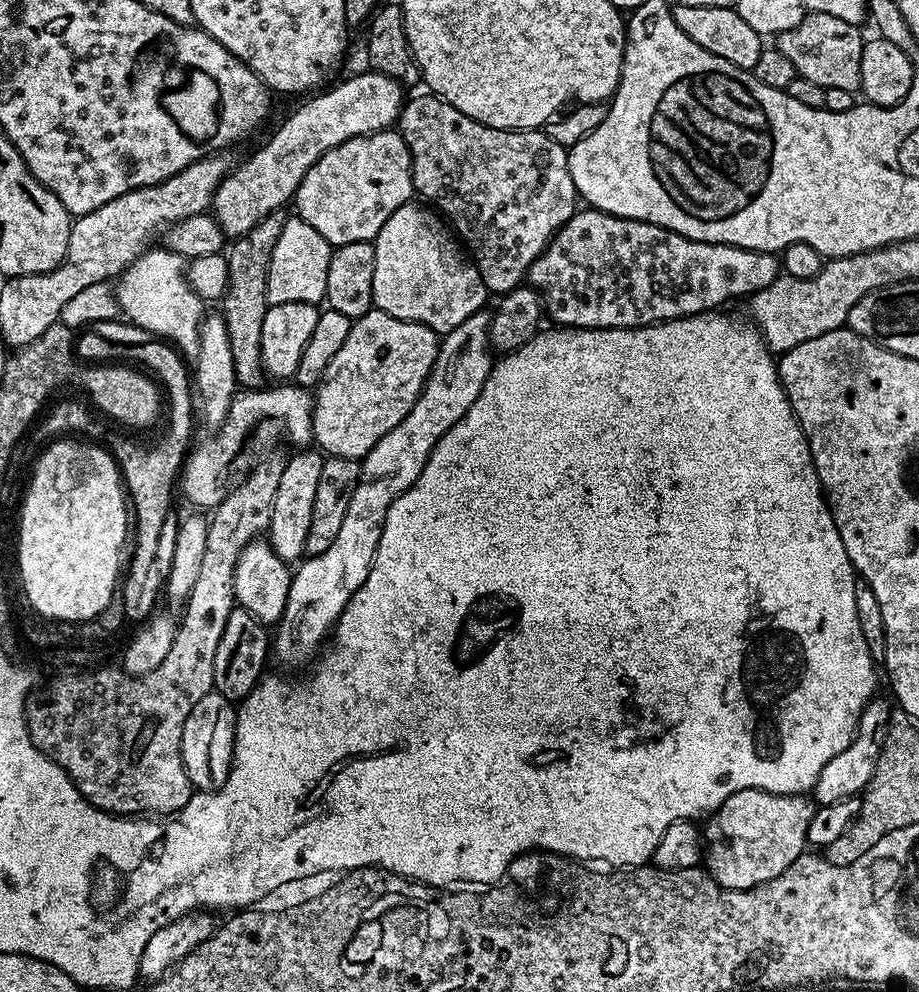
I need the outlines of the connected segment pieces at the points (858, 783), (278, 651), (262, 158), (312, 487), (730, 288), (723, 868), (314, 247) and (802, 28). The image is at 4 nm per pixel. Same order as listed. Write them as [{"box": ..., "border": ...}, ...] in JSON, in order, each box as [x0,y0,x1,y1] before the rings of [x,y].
[{"box":[814,698,894,805],"border":[[[879,698],[869,700],[862,710],[860,726],[856,737],[850,742],[850,746],[846,746],[846,750],[842,750],[842,754],[830,758],[830,762],[826,762],[826,766],[822,766],[822,774],[818,774],[814,789],[814,800],[817,805],[859,797],[867,788],[870,778],[878,766],[878,758],[882,754],[882,746],[888,733],[888,723],[892,721],[894,708],[891,703],[889,704]]]},{"box":[270,310,494,668],"border":[[[481,310],[470,314],[470,318],[462,322],[462,326],[454,326],[454,330],[443,333],[436,361],[426,378],[418,402],[414,402],[410,414],[406,414],[406,418],[402,418],[402,422],[398,422],[398,426],[394,426],[390,434],[383,436],[360,461],[360,477],[358,486],[354,486],[354,498],[350,498],[350,506],[346,506],[346,518],[342,518],[342,527],[338,530],[338,534],[334,534],[334,542],[330,542],[330,550],[317,556],[301,559],[298,564],[300,569],[292,572],[286,610],[275,625],[274,639],[270,644],[274,660],[278,663],[285,664],[288,668],[300,668],[308,663],[311,665],[314,657],[321,651],[322,645],[335,629],[338,618],[346,610],[350,598],[362,586],[362,582],[366,582],[366,578],[372,575],[374,554],[378,550],[378,542],[382,538],[382,526],[386,522],[386,514],[390,506],[416,481],[418,474],[422,474],[422,466],[426,466],[434,446],[444,437],[446,430],[450,430],[454,422],[464,417],[466,410],[474,406],[478,394],[482,394],[482,386],[494,363],[494,352],[490,347],[491,331],[492,312]]]},{"box":[211,70,406,238],"border":[[[365,70],[349,80],[341,82],[337,88],[325,87],[315,94],[309,95],[305,104],[300,104],[284,120],[284,125],[253,154],[249,160],[244,160],[240,165],[233,167],[225,176],[224,181],[218,186],[218,190],[212,199],[211,215],[222,226],[225,237],[235,238],[244,236],[262,218],[266,218],[271,212],[279,212],[285,206],[284,203],[295,197],[302,178],[306,178],[306,170],[326,154],[334,146],[342,146],[355,136],[365,136],[368,132],[383,132],[391,129],[400,119],[400,111],[406,103],[406,89],[394,78],[386,78],[386,74]]]},{"box":[266,450,325,562],"border":[[[300,450],[296,453],[297,456],[289,455],[285,459],[282,482],[278,482],[278,494],[274,494],[274,514],[266,533],[278,558],[286,562],[299,561],[305,555],[306,538],[310,534],[310,518],[314,514],[314,494],[318,490],[318,477],[322,475],[325,461],[325,457],[316,450]]]},{"box":[526,206,781,330],"border":[[[588,206],[577,210],[557,230],[544,252],[528,268],[526,280],[540,293],[547,319],[549,316],[556,323],[553,325],[568,330],[646,328],[650,324],[711,312],[739,296],[751,297],[753,292],[771,286],[781,272],[781,261],[771,252],[755,252],[733,244],[698,242],[645,220],[618,218]]]},{"box":[703,788,817,892],"border":[[[761,788],[738,790],[711,813],[708,829],[703,829],[708,875],[720,887],[739,892],[782,876],[805,855],[810,820],[816,809],[817,805],[804,794],[779,796]]]},{"box":[266,218,333,305],"border":[[[299,218],[285,219],[282,226],[282,234],[278,234],[278,242],[274,242],[274,254],[270,254],[270,270],[266,278],[266,294],[268,295],[269,305],[273,304],[289,304],[290,302],[306,302],[307,304],[319,305],[324,300],[326,294],[326,274],[330,270],[330,258],[332,257],[333,245],[326,242],[326,238],[322,238],[322,234],[318,234],[318,230],[314,230],[314,226],[310,226],[305,220]]]},{"box":[774,12,864,93],"border":[[[808,12],[794,30],[780,32],[774,46],[793,63],[797,75],[823,88],[838,88],[855,93],[861,84],[864,34],[857,24],[846,23],[825,12]]]}]

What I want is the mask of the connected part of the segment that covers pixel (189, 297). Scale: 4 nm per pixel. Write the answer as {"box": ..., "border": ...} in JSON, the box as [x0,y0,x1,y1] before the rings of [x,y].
{"box":[115,247,206,358],"border":[[[156,247],[120,273],[115,281],[116,300],[131,323],[152,333],[153,337],[171,342],[185,357],[195,358],[200,345],[200,321],[206,315],[205,301],[192,289],[185,257],[171,252],[169,248]]]}

